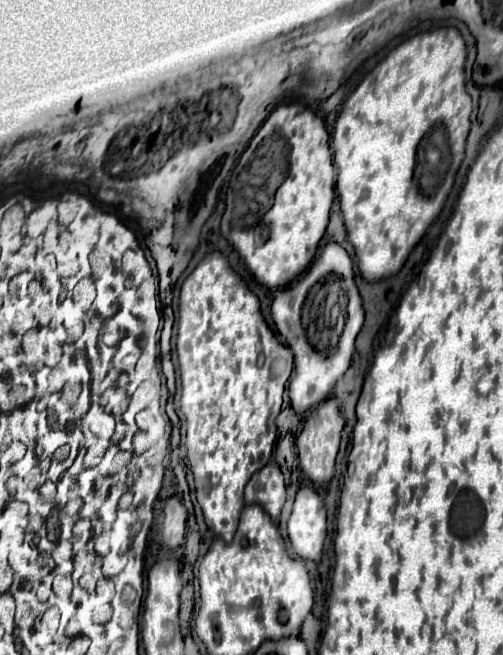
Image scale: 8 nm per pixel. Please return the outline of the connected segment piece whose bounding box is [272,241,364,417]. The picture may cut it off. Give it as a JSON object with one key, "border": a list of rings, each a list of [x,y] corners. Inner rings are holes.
{"border":[[[328,241],[318,253],[318,259],[298,281],[276,291],[272,307],[276,331],[294,355],[294,371],[288,381],[290,403],[292,409],[304,417],[332,395],[336,381],[350,367],[354,341],[364,323],[362,299],[354,285],[350,255],[338,243]],[[326,291],[336,291],[334,305],[330,305],[332,301],[326,297]],[[316,347],[328,347],[328,351],[316,351]]]}

